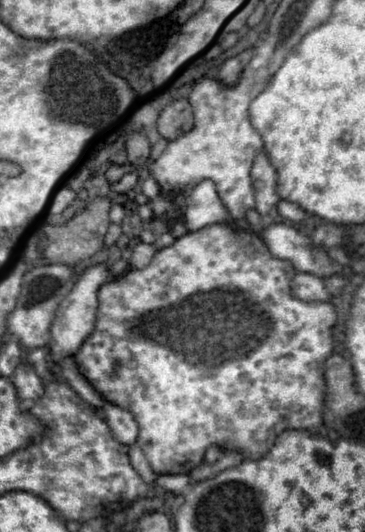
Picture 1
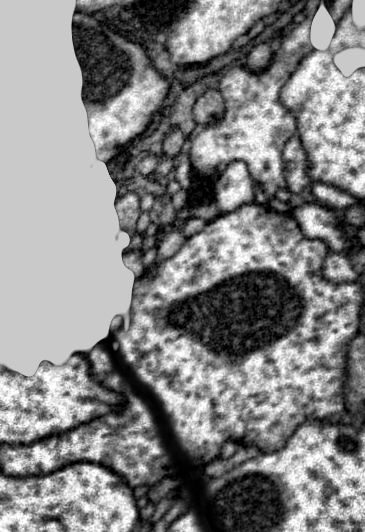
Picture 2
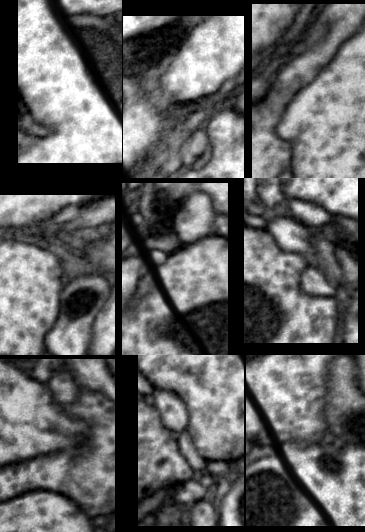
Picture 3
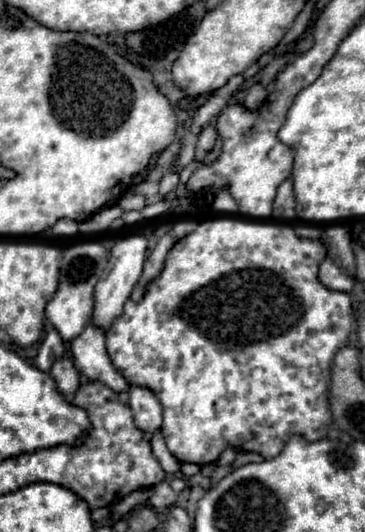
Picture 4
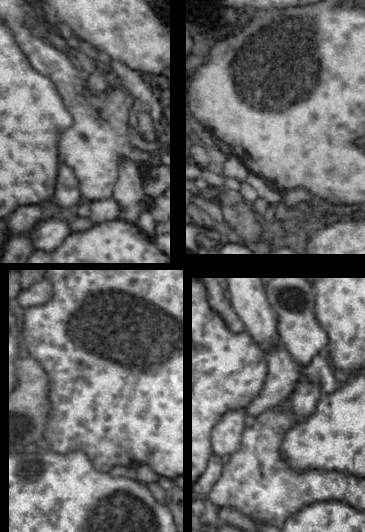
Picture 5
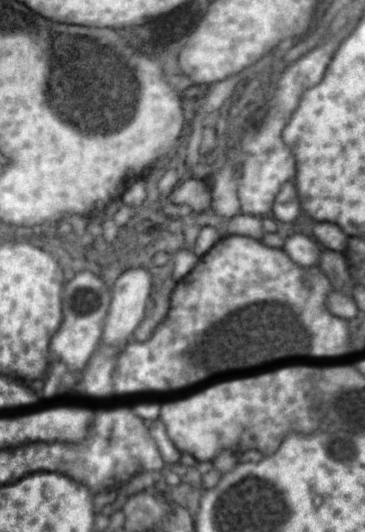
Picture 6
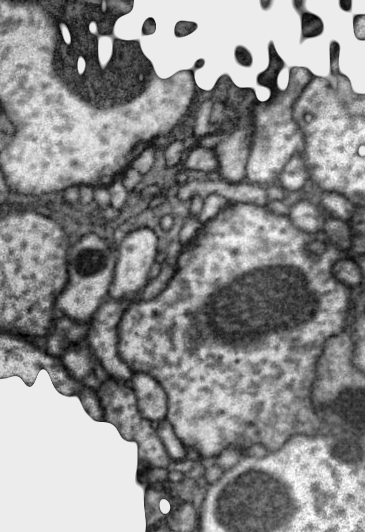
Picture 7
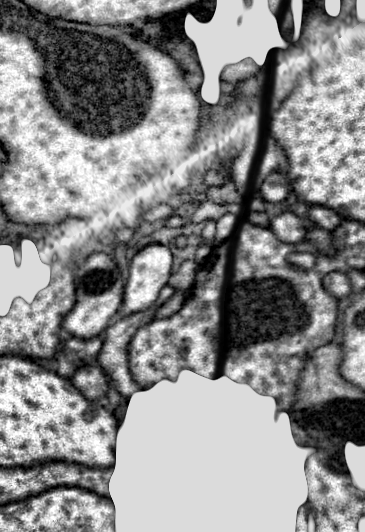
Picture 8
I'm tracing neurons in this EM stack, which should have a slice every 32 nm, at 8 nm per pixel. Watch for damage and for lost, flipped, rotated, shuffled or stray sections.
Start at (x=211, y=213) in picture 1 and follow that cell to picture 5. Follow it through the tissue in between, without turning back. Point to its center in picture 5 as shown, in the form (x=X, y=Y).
(x=127, y=192)

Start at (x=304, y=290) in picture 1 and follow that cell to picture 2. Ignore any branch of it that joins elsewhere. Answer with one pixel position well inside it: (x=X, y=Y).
(x=338, y=268)

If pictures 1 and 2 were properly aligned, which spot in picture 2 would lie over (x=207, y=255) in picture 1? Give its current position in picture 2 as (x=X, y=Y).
(x=240, y=238)

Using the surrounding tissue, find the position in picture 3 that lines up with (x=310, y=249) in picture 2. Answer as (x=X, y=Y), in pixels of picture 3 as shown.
(x=285, y=264)

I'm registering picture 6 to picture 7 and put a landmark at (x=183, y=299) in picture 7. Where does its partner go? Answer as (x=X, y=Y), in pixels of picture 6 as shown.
(x=179, y=338)

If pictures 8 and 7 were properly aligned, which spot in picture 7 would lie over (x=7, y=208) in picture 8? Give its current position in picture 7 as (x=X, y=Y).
(x=12, y=178)

